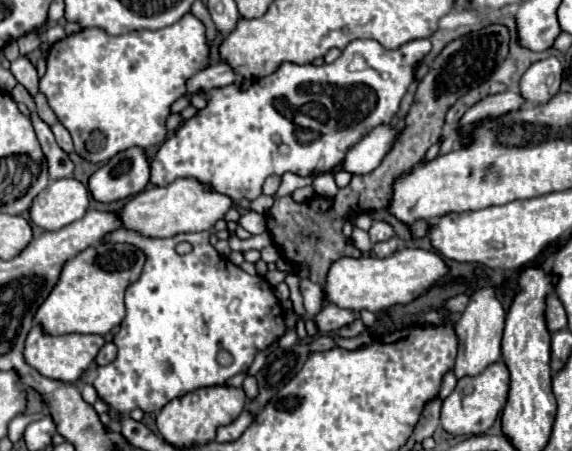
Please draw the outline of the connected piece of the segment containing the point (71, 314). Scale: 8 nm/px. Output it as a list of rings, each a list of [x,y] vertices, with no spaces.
[[[97,244],[79,252],[75,258],[65,262],[57,286],[49,292],[45,302],[33,316],[45,334],[107,334],[125,318],[123,294],[125,288],[139,278],[145,256],[131,244]]]

